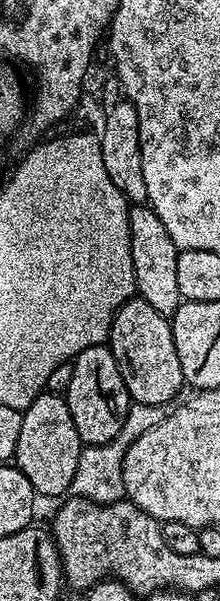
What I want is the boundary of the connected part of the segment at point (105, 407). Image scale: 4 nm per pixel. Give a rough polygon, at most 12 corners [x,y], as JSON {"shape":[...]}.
{"shape":[[113,351],[72,361],[63,395],[82,445],[111,442],[131,403]]}

